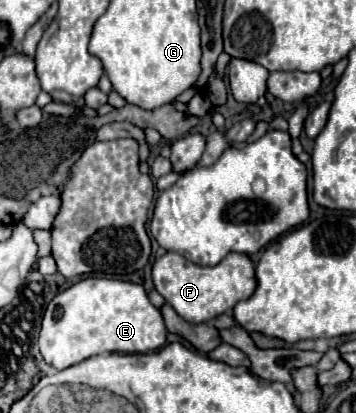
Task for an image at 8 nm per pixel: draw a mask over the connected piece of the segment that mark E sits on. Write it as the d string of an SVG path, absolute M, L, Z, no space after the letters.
M84 278L56 294L48 304L38 346L42 358L56 370L62 370L106 352L154 352L164 346L164 342L164 318L148 300L142 284L110 278Z

